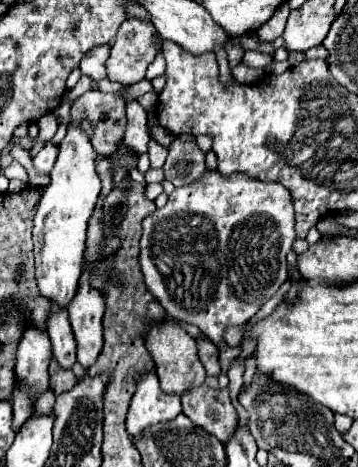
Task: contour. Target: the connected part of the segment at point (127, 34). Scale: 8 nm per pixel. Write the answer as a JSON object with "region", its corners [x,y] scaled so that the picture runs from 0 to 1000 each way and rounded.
{"region":[[[352,41],[313,92],[313,113],[296,131],[296,165],[341,182],[369,182],[402,169],[408,143],[436,118],[425,75],[430,58],[419,49]]]}

